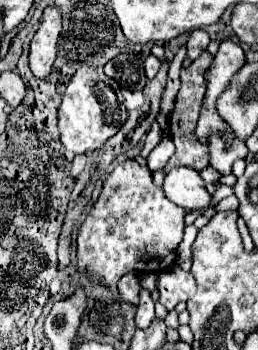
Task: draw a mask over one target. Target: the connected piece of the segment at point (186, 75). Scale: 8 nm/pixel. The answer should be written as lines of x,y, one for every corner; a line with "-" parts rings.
204,51
188,69
182,69
180,73
180,91
176,95
176,107
170,115
170,135
172,135
172,141
176,145
176,153
172,155
172,159
166,163
164,167
164,173
168,173
172,167
190,167
190,169
196,169
196,171
204,171
210,163
208,163
208,149
196,139
194,135
194,129
196,129
196,121
198,121
198,113
200,113
200,107
202,107
202,99
204,99
204,91
206,91
206,79
204,79
204,73
208,71
208,67
212,65
212,59
214,55

